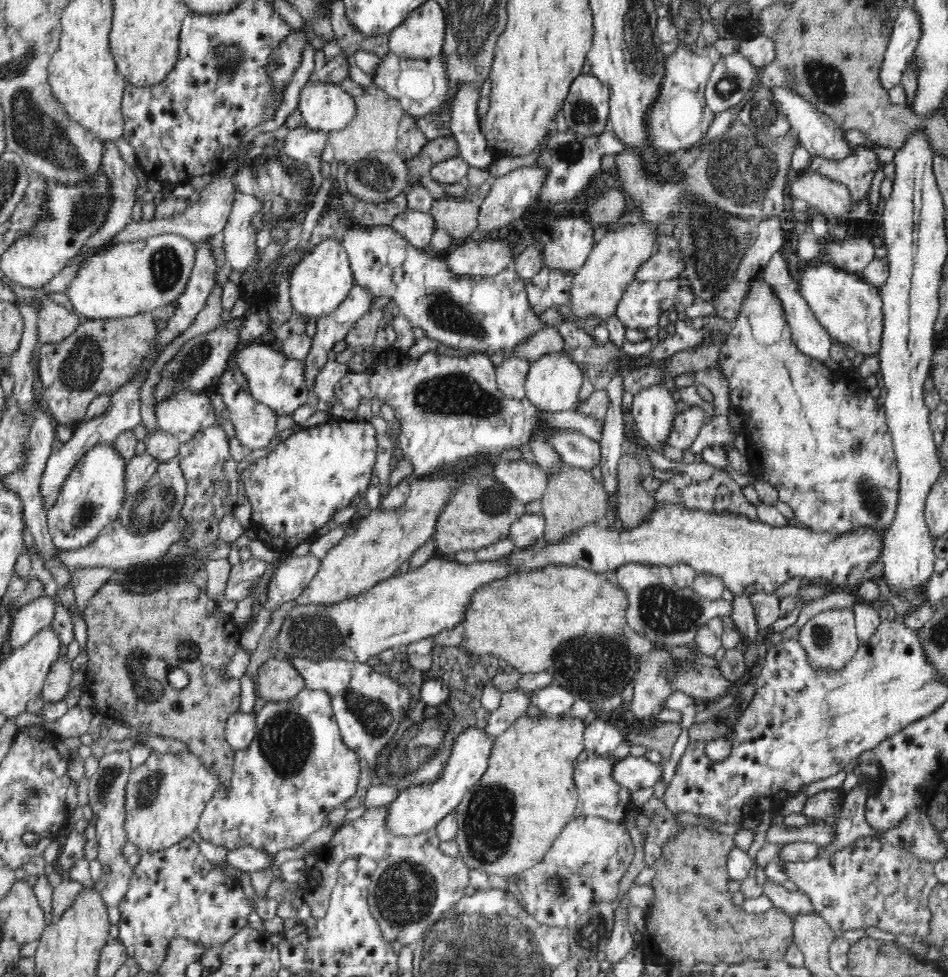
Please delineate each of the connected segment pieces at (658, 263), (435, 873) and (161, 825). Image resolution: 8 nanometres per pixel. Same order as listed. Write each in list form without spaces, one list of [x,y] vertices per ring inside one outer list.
[[[661,251],[652,253],[644,264],[637,268],[636,281],[659,281],[674,280],[679,278],[680,273],[684,272],[685,266],[683,258],[679,252]]]
[[[390,804],[367,808],[362,816],[342,825],[330,842],[312,857],[307,873],[308,888],[305,890],[304,902],[310,906],[311,920],[323,917],[329,907],[329,898],[336,884],[337,872],[344,860],[366,855],[377,864],[376,878],[369,889],[368,906],[372,917],[378,921],[380,931],[388,942],[398,940],[402,946],[412,945],[413,947],[424,938],[428,930],[440,920],[444,912],[449,911],[461,899],[466,886],[469,885],[469,872],[471,868],[459,855],[449,856],[440,850],[440,839],[435,828],[422,831],[417,835],[396,835],[387,826],[387,815]]]
[[[190,750],[180,754],[152,751],[146,762],[130,773],[126,784],[124,830],[128,841],[138,846],[139,852],[156,852],[191,837],[219,783],[218,773]]]

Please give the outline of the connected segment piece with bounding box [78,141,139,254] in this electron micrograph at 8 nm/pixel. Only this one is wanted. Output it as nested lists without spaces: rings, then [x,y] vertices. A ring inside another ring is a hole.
[[[103,142],[103,147],[105,154],[103,156],[102,168],[104,170],[104,175],[108,179],[108,185],[110,189],[110,195],[112,195],[112,204],[108,209],[108,214],[103,220],[101,227],[92,233],[92,236],[85,240],[84,246],[79,250],[79,254],[94,254],[100,246],[106,246],[106,244],[112,244],[112,238],[118,236],[120,230],[124,230],[128,224],[130,224],[132,219],[132,208],[136,204],[136,188],[139,185],[138,178],[134,175],[133,167],[126,164],[126,162],[121,158],[120,151],[114,144],[114,142]]]

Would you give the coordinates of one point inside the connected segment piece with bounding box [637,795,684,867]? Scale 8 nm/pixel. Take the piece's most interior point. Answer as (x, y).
(657, 822)

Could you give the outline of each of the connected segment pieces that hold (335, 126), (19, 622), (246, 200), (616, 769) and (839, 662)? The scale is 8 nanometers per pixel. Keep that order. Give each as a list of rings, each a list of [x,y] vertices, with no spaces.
[[[312,80],[300,91],[297,105],[305,127],[326,133],[346,128],[355,108],[353,96],[339,84]]]
[[[40,596],[18,608],[8,635],[8,646],[18,650],[28,643],[42,628],[46,628],[55,616],[56,603],[49,596]]]
[[[234,191],[234,200],[230,216],[223,228],[223,246],[227,265],[243,274],[253,265],[259,234],[254,222],[266,209],[263,200],[242,192]]]
[[[628,755],[616,762],[611,770],[612,778],[630,791],[650,788],[662,779],[662,765],[652,764],[645,757]]]
[[[840,608],[840,610],[826,610],[808,620],[802,626],[799,641],[807,650],[808,661],[816,668],[823,668],[824,672],[838,672],[848,664],[861,646],[857,638],[855,624],[855,610],[853,608]]]

